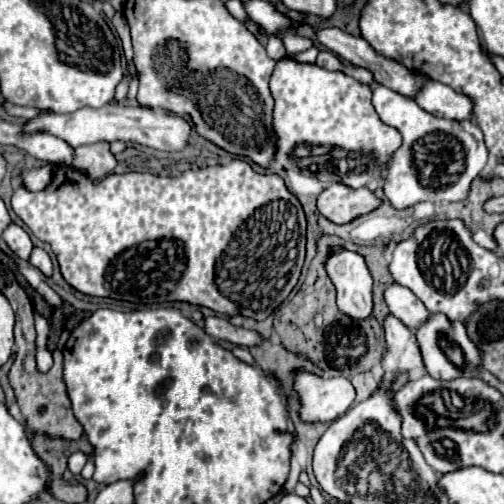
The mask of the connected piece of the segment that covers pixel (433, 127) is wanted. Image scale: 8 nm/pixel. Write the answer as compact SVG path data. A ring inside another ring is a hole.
M329 50L320 51L315 64L330 71L341 70L352 76L356 82L368 84L372 88L372 104L380 120L388 126L394 126L400 132L402 144L390 156L382 174L384 196L396 210L410 208L418 202L448 204L448 202L458 202L458 200L468 198L472 180L482 174L488 160L488 150L484 146L482 132L472 120L436 118L424 112L412 98L400 96L398 92L392 92L390 88L376 82L370 70L360 68L360 66L344 65L336 54ZM424 148L430 148L430 150L424 150Z

